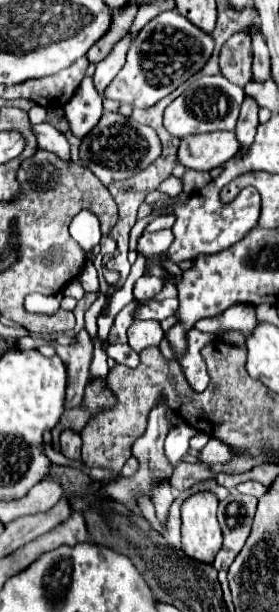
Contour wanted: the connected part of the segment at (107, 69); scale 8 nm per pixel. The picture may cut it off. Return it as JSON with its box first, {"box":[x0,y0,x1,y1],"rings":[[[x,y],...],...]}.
{"box":[93,31,133,95],"rings":[[[129,31],[125,37],[121,37],[117,41],[117,45],[113,47],[113,51],[97,63],[97,69],[95,69],[95,75],[93,75],[93,81],[95,81],[95,87],[97,91],[103,95],[103,89],[113,81],[113,77],[121,71],[121,65],[125,63],[125,57],[127,57],[127,51],[131,47],[131,41],[133,41],[133,33]]]}

